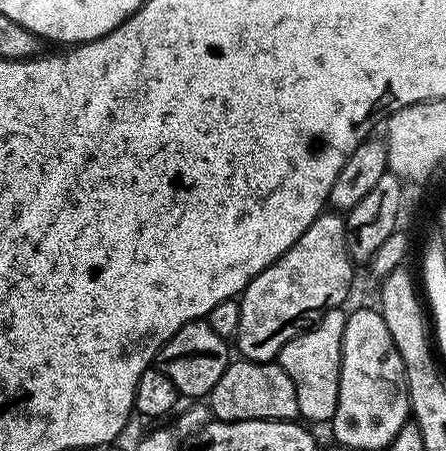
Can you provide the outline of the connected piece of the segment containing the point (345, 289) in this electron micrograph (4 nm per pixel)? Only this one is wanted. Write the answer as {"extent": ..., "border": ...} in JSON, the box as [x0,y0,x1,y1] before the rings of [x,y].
{"extent":[235,212,355,362],"border":[[[323,212],[295,240],[295,244],[281,258],[274,260],[259,276],[255,276],[239,295],[241,311],[239,328],[235,335],[235,350],[242,359],[250,362],[272,362],[280,355],[283,344],[287,344],[297,334],[303,334],[318,322],[328,310],[344,307],[345,297],[353,286],[355,263],[349,255],[345,239],[345,219],[337,212]]]}

